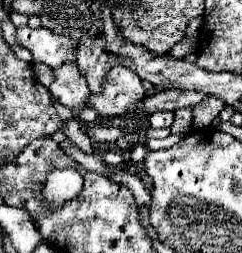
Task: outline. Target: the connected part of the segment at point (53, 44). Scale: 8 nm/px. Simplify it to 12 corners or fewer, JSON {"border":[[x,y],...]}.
{"border":[[18,28],[34,62],[52,70],[76,60],[76,44],[46,28]]}

